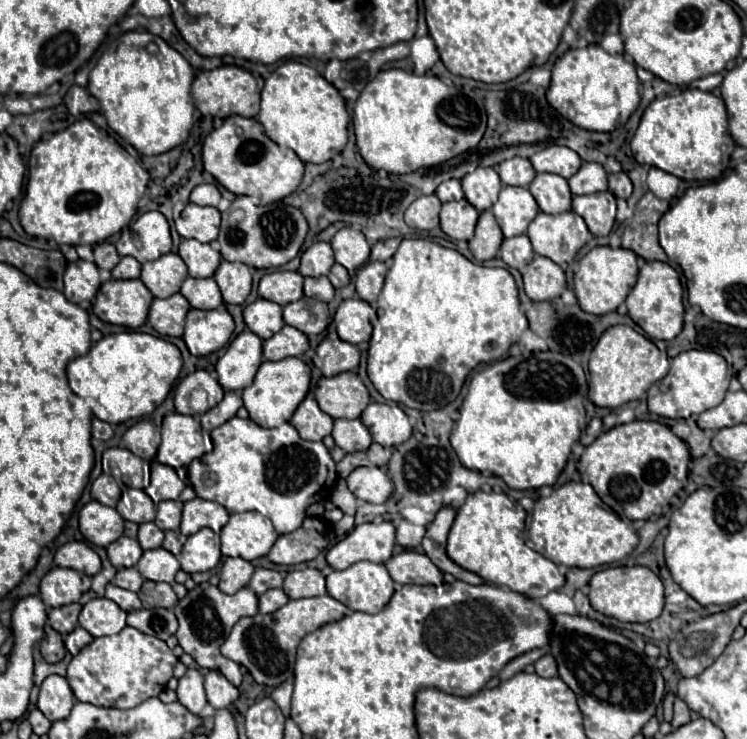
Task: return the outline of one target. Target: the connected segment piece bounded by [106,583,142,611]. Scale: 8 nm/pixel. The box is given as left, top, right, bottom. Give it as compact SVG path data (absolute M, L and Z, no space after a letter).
M112 583L106 585L106 597L112 599L114 603L118 603L118 607L124 609L124 611L136 611L136 609L142 609L142 603L140 603L140 599L138 599L136 593L126 591L126 589L120 589L120 587L112 585Z

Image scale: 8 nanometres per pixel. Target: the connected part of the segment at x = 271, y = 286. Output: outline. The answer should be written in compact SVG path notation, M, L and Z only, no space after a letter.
M274 271L260 279L258 293L262 299L274 301L278 305L288 305L292 301L298 301L302 293L304 277L294 271Z

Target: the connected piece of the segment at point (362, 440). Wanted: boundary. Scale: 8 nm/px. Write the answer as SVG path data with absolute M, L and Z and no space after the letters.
M336 419L332 437L344 453L366 451L372 445L372 437L360 419Z

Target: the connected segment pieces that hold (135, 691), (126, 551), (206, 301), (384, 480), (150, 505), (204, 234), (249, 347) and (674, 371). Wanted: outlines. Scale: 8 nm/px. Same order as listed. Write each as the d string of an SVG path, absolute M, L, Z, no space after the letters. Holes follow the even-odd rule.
M124 627L116 635L98 637L86 645L68 665L68 683L78 701L92 703L96 707L132 709L150 697L158 697L178 659L168 645L152 635L146 635L134 627Z
M122 535L114 543L110 543L106 549L108 549L110 563L114 567L118 567L118 569L122 569L122 567L134 567L138 563L138 559L142 557L140 543L136 539L126 537L126 535Z
M188 277L182 283L180 293L190 301L190 305L194 309L210 311L210 309L218 309L218 307L224 305L222 295L218 293L218 285L216 285L214 279L194 279L194 277Z
M358 467L346 481L350 491L368 503L384 503L394 491L394 483L382 467Z
M124 489L116 509L126 521L134 521L138 525L154 521L156 517L156 505L142 489Z
M188 203L176 221L176 231L184 239L196 239L200 243L212 243L218 237L220 211L216 207L202 207Z
M242 331L228 345L216 363L218 383L228 391L242 391L252 381L262 363L262 339L252 331Z
M684 351L672 359L668 375L648 389L648 409L660 417L688 419L694 413L702 413L706 409L712 409L714 405L720 405L726 391L728 365L722 355L712 351ZM662 385L666 385L668 389L662 391Z

